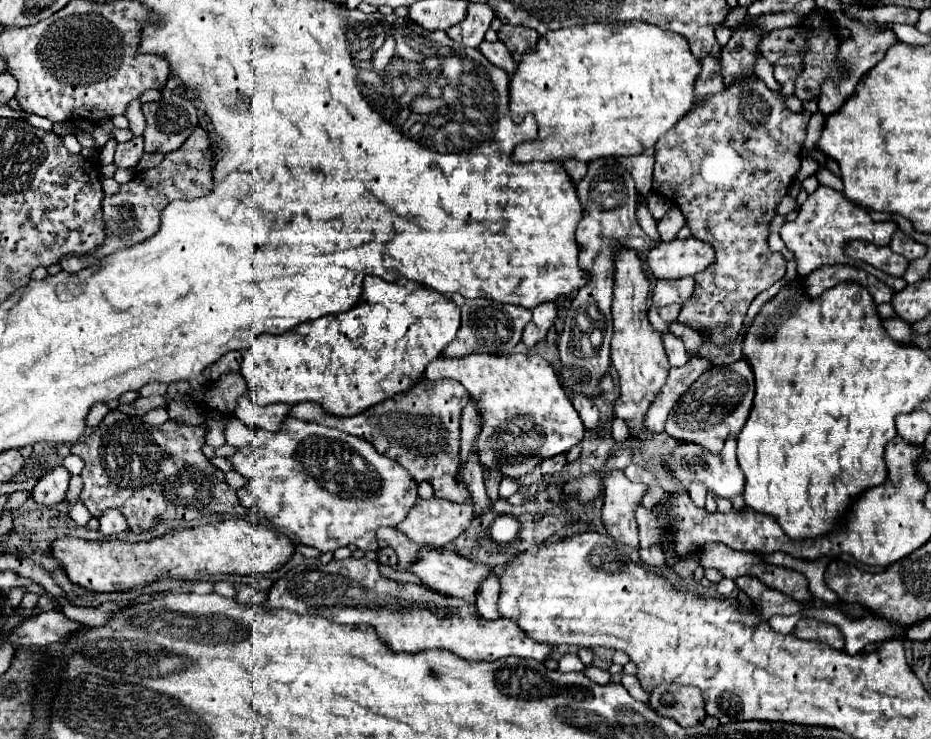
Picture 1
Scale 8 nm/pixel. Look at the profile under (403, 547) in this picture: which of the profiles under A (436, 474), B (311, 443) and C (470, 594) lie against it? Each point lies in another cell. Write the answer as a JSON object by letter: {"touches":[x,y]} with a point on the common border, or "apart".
{"A":"apart","B":{"touches":[383,527]},"C":{"touches":[418,557]}}

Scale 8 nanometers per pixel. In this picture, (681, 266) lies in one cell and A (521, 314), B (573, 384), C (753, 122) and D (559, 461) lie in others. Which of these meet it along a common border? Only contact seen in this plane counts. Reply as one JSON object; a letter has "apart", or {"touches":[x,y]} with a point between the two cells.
{"A":"apart","B":{"touches":[650,250]},"C":{"touches":[713,248]},"D":"apart"}

